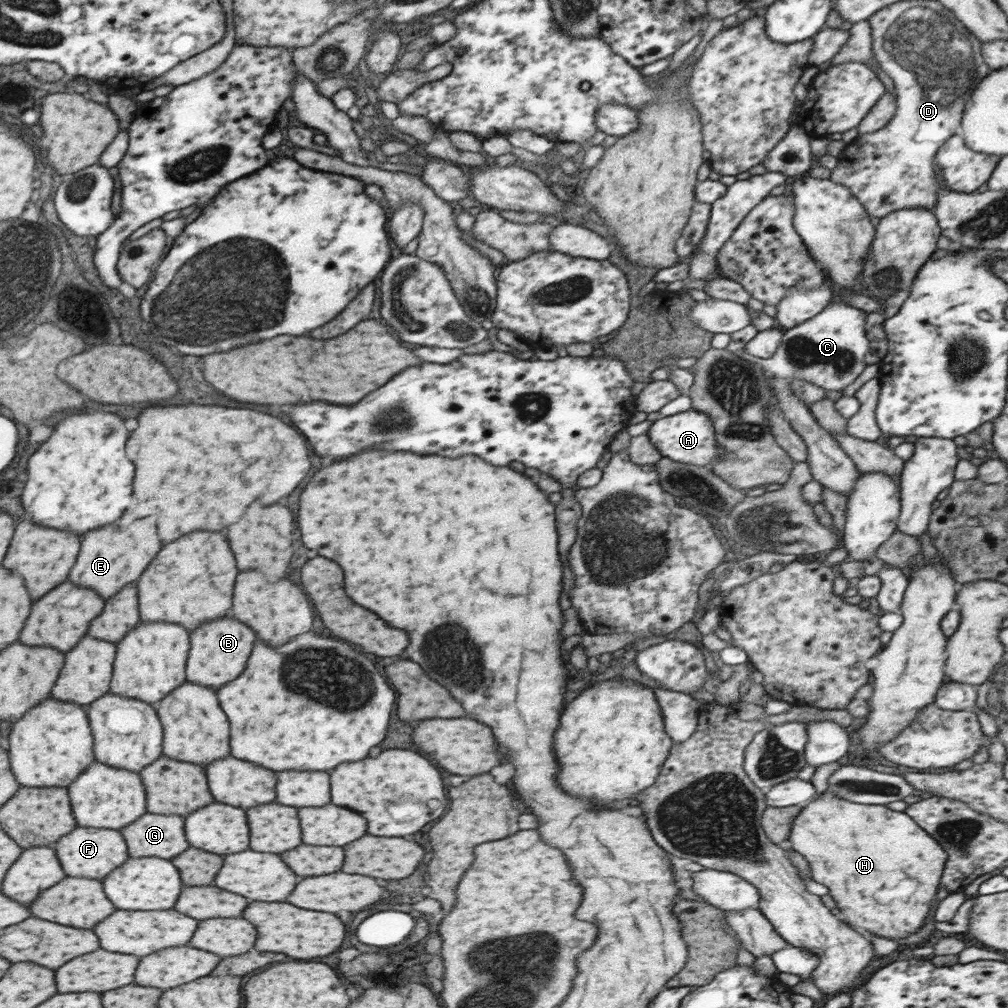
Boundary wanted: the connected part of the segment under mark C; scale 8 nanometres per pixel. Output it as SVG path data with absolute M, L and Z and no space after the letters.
M836 291L828 306L816 316L784 330L780 346L772 358L758 358L746 351L738 351L742 359L757 363L770 377L807 380L824 390L844 390L852 384L866 368L864 356L869 352L866 337L866 313L859 308L847 305L843 299L845 291Z

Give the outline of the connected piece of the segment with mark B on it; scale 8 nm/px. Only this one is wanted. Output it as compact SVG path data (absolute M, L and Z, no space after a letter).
M222 618L210 624L204 624L198 628L198 632L192 632L192 650L190 653L190 680L194 684L204 684L210 688L224 686L226 682L232 682L238 678L248 662L248 656L252 652L256 634L242 622L234 618Z

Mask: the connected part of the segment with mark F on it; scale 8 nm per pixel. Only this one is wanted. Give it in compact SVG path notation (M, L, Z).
M78 826L69 835L57 840L57 856L62 856L62 868L68 877L88 877L104 881L106 876L129 859L128 842L113 828L84 828Z

